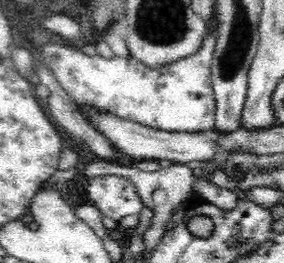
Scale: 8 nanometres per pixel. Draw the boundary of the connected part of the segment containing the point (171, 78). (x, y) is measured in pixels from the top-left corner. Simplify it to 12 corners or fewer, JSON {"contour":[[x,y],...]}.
{"contour":[[210,28],[156,69],[132,56],[38,49],[71,101],[160,131],[208,131]]}

